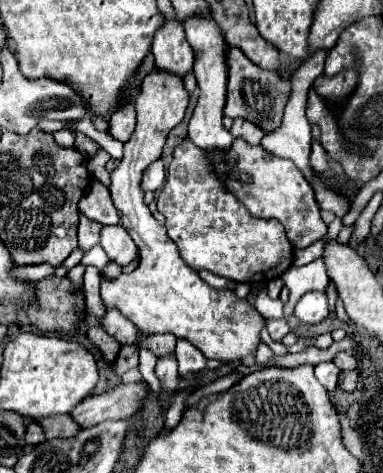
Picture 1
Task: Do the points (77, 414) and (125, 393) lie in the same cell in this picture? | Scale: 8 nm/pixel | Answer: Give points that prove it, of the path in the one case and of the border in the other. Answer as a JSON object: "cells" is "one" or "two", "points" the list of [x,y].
{"cells":"one","points":[[100,403]]}

